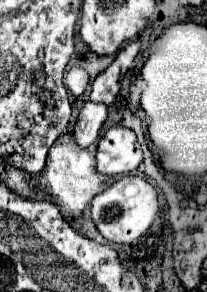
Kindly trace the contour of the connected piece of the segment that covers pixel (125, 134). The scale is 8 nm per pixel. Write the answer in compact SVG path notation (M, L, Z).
M110 127L98 141L96 169L104 175L126 175L142 163L142 147L132 129Z

